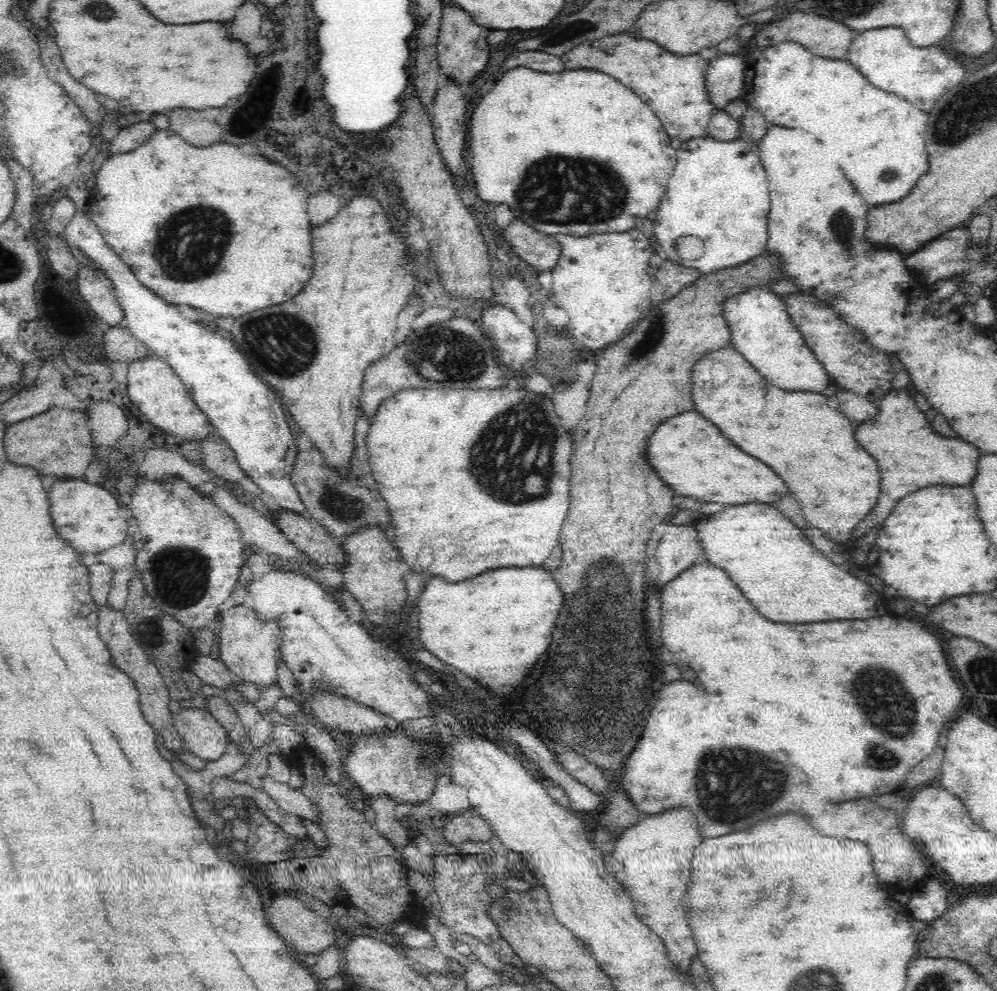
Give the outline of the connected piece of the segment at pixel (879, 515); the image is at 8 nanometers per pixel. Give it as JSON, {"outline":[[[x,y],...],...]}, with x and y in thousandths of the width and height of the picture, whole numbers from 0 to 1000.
{"outline":[[[893,394],[881,410],[881,418],[871,424],[875,432],[861,432],[859,444],[879,462],[885,480],[885,496],[881,503],[879,515],[863,527],[859,539],[854,543],[861,543],[869,539],[873,533],[885,529],[897,509],[901,509],[909,498],[919,496],[931,488],[953,488],[953,490],[971,490],[979,480],[981,470],[981,454],[967,446],[965,442],[945,442],[939,438],[929,420],[919,412],[919,406],[911,394]]]}

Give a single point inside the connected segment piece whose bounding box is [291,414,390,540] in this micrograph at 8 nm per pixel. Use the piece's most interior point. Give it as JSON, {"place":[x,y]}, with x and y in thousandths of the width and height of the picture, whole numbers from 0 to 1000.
{"place":[345,509]}

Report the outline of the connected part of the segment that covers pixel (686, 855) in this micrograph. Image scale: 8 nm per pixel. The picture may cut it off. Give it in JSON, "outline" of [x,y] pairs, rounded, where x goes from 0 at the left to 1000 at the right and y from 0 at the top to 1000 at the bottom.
{"outline":[[[675,814],[660,822],[646,822],[617,847],[611,862],[615,870],[614,882],[633,904],[638,924],[666,949],[670,968],[686,983],[692,983],[690,975],[698,963],[698,951],[694,949],[684,914],[692,890],[694,862],[704,850],[698,834],[700,828],[694,819],[684,814]]]}

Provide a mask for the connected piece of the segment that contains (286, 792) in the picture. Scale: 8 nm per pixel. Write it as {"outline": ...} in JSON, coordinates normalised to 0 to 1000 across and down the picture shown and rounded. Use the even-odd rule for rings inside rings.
{"outline":[[[269,781],[262,786],[263,797],[272,803],[287,820],[299,823],[301,826],[311,827],[311,829],[319,827],[318,816],[314,815],[313,809],[305,804],[300,796],[291,795],[288,789],[285,791],[277,789]]]}

